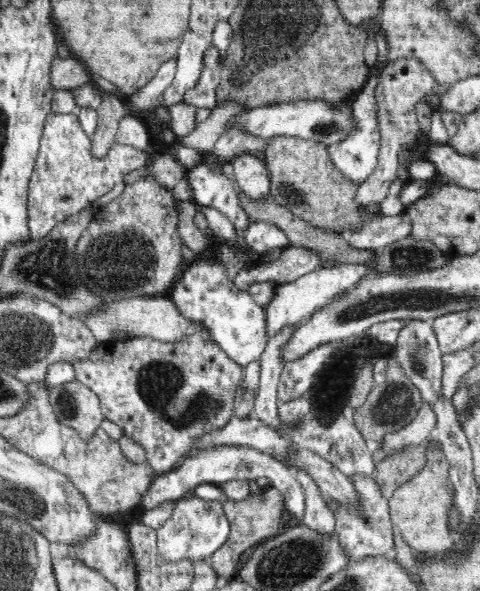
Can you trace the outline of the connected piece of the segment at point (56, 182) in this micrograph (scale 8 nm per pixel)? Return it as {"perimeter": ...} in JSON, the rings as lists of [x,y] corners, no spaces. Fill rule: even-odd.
{"perimeter":[[[50,111],[43,128],[37,160],[28,182],[27,226],[33,239],[47,236],[59,222],[71,214],[78,214],[113,186],[119,186],[127,174],[147,163],[149,155],[144,150],[115,141],[103,158],[97,158],[91,154],[92,141],[83,131],[77,112],[61,114]]]}

